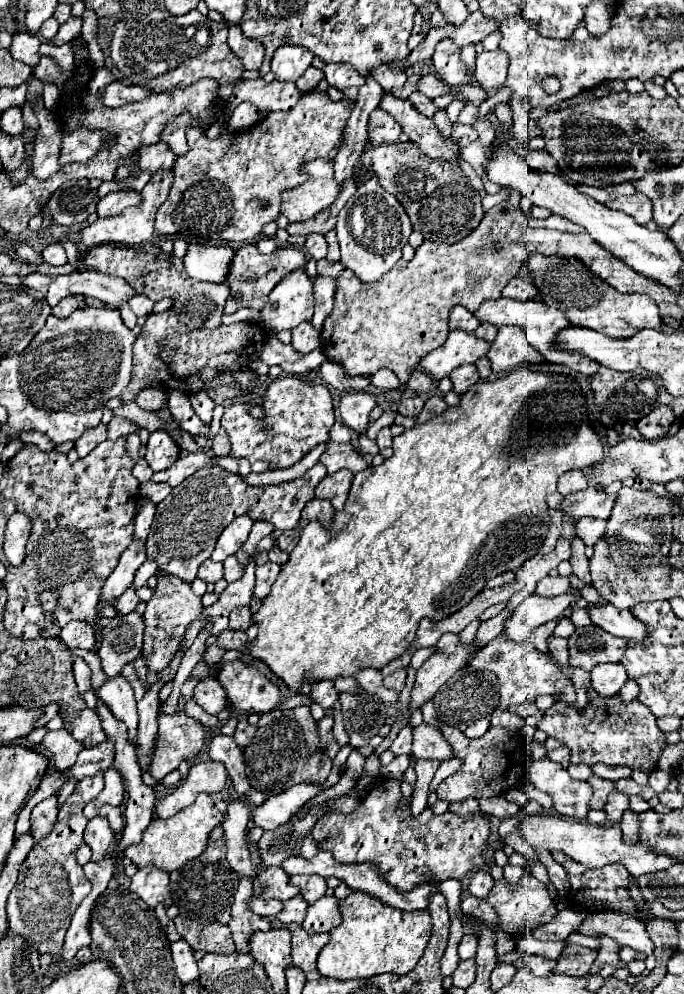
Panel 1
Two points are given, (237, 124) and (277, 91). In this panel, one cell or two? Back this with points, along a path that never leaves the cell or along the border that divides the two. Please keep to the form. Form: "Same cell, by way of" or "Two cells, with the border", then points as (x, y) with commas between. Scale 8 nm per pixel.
Two cells, with the border (227, 123), (230, 116), (234, 113), (236, 106), (242, 102), (251, 102), (259, 112)

